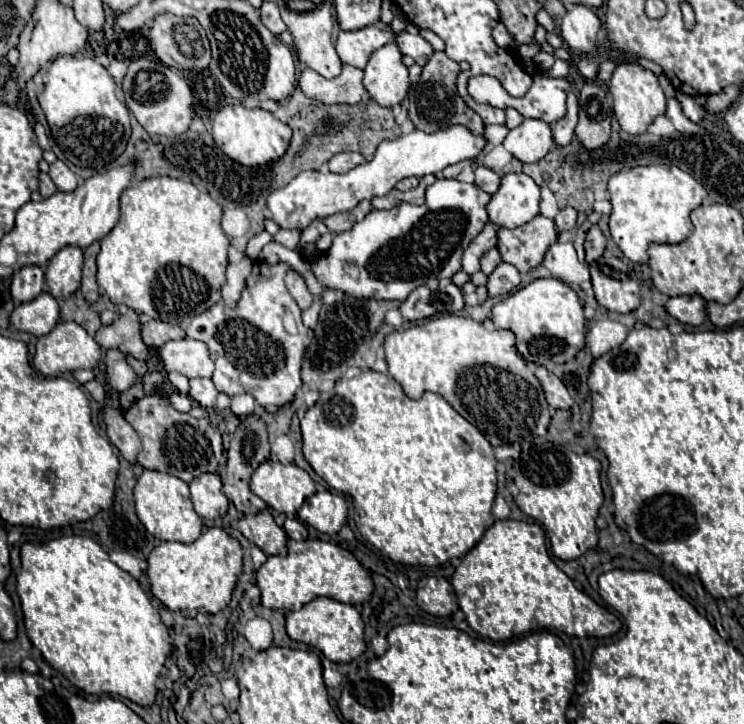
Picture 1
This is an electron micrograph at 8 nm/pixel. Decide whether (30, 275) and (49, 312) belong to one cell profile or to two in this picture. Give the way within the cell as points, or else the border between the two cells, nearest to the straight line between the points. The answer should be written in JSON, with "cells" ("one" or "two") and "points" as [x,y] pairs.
{"cells":"two","points":[[17,304],[31,302],[31,300],[37,298],[37,296],[39,294],[42,294],[46,289]]}

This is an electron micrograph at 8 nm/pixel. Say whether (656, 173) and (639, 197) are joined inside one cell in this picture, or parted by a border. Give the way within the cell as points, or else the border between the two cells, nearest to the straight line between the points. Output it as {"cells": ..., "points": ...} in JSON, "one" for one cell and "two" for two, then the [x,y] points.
{"cells":"one","points":[[646,185]]}

